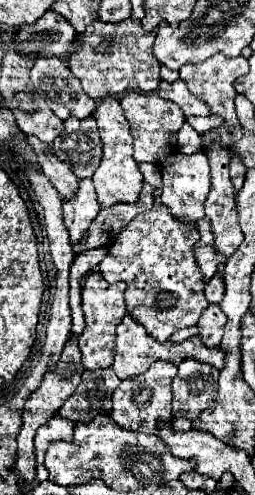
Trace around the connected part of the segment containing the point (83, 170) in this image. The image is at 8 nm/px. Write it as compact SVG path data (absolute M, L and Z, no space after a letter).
M93 115L85 119L69 117L65 131L53 141L53 153L69 165L79 179L91 179L99 167L103 143L99 139L97 121Z

